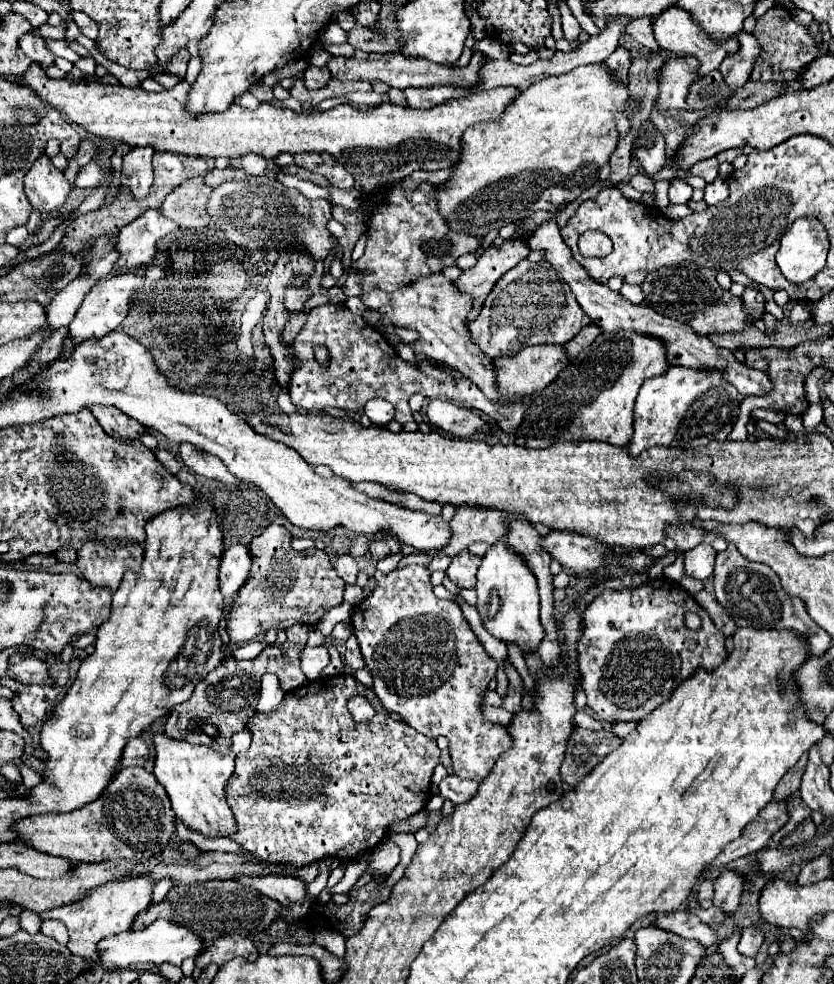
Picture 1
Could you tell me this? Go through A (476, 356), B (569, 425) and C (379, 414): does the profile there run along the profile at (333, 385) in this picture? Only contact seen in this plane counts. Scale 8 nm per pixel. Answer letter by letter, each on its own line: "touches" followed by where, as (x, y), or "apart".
A: touches (479, 389)
B: touches (522, 416)
C: touches (385, 400)

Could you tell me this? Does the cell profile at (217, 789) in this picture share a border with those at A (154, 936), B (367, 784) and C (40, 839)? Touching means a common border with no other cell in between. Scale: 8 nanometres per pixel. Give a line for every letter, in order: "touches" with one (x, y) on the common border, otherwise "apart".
A: apart
B: touches (229, 778)
C: touches (167, 793)

